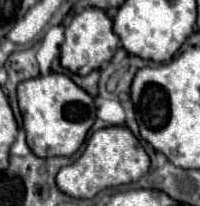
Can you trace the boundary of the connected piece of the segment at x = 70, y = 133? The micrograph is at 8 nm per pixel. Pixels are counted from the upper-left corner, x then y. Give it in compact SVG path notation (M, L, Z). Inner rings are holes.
M50 72L46 76L30 78L18 84L18 106L24 118L24 130L28 136L28 146L36 156L48 158L52 156L72 156L82 142L86 140L88 130L96 120L94 98L82 90L74 80L66 74ZM78 104L78 106L72 106Z

